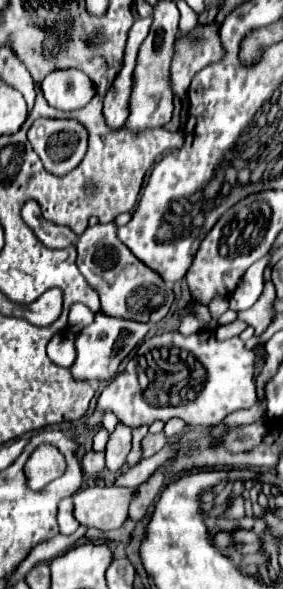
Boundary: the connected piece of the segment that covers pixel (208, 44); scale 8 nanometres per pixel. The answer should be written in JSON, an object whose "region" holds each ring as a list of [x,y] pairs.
{"region":[[[214,24],[202,26],[202,36],[196,38],[196,42],[194,40],[182,42],[182,38],[178,36],[176,54],[174,54],[172,68],[170,68],[174,94],[186,96],[192,76],[200,72],[204,66],[218,62],[222,56],[224,56],[224,50],[220,46],[220,36]]]}

